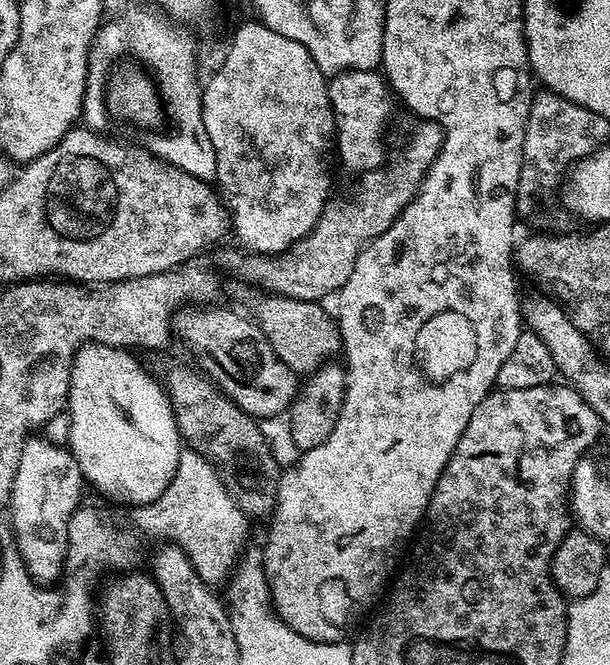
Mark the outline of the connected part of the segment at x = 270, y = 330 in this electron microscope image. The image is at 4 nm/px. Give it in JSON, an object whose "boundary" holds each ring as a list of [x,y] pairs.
{"boundary":[[[261,295],[261,300],[253,306],[251,315],[260,329],[261,335],[270,342],[270,350],[298,374],[311,374],[323,364],[329,363],[332,356],[341,351],[340,326],[323,307],[315,300],[299,300],[285,296]]]}

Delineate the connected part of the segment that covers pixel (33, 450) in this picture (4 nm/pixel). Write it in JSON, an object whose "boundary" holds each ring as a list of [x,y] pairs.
{"boundary":[[[35,436],[24,441],[22,458],[18,458],[18,474],[14,474],[10,501],[10,532],[14,540],[16,536],[14,547],[32,579],[38,584],[52,586],[65,575],[68,519],[75,514],[76,507],[80,504],[80,495],[86,489],[86,481],[78,462],[67,447],[59,448],[58,445]]]}

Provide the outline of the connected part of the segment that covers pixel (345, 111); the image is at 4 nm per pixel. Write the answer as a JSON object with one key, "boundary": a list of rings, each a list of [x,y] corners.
{"boundary":[[[376,70],[339,72],[327,83],[335,128],[335,155],[340,155],[341,162],[357,174],[377,171],[385,163],[384,131],[388,128],[388,119],[392,116],[393,104],[390,99],[390,89],[383,75]]]}

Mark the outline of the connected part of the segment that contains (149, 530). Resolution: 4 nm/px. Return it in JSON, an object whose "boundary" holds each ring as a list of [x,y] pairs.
{"boundary":[[[181,451],[178,470],[172,479],[172,485],[153,504],[137,507],[133,512],[136,513],[133,514],[132,520],[136,523],[138,531],[145,532],[148,536],[157,536],[160,542],[176,544],[188,555],[194,570],[209,586],[216,586],[219,580],[227,581],[236,567],[236,561],[245,551],[244,539],[248,536],[249,517],[245,516],[244,511],[236,505],[236,501],[224,487],[224,481],[220,479],[216,465],[204,459],[198,452]]]}

